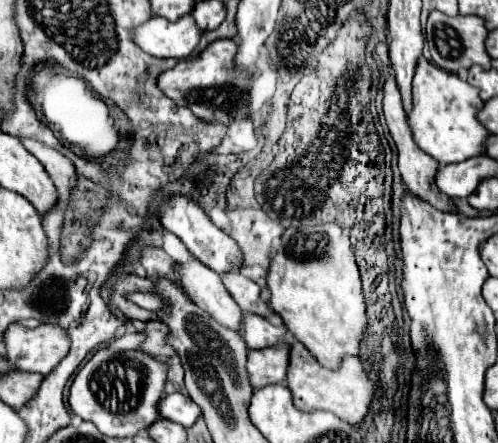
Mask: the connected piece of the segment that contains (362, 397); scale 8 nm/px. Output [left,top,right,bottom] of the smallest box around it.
[286,341,374,425]

